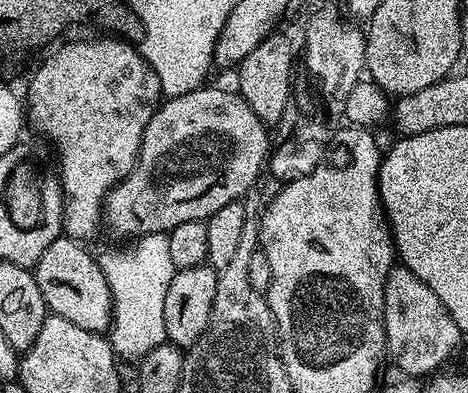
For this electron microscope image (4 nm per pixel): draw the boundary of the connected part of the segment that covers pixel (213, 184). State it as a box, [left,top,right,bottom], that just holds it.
[103,85,271,237]

